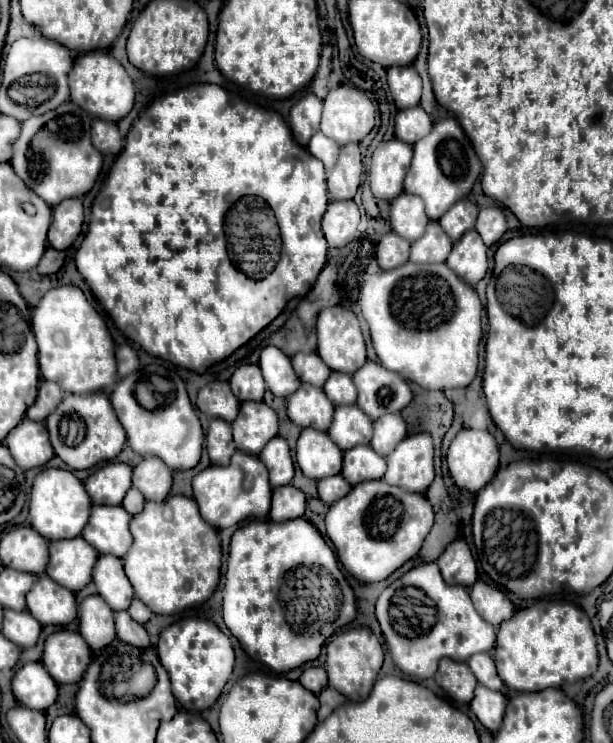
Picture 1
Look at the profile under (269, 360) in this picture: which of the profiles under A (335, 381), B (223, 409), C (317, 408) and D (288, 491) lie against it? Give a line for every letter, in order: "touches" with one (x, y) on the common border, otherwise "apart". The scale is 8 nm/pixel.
A: apart
B: apart
C: touches (295, 391)
D: apart

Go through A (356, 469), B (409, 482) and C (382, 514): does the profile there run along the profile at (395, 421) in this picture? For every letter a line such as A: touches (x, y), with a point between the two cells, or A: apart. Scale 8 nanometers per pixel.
A: touches (376, 451)
B: touches (396, 446)
C: apart

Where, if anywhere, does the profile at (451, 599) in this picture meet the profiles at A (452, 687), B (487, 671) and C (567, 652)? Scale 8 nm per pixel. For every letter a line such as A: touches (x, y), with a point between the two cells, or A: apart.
A: touches (447, 657)
B: touches (477, 653)
C: touches (495, 640)

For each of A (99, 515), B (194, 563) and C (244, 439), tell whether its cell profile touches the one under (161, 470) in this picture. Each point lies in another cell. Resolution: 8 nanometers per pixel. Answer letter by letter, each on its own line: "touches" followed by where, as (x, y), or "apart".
A: apart
B: touches (157, 501)
C: apart

